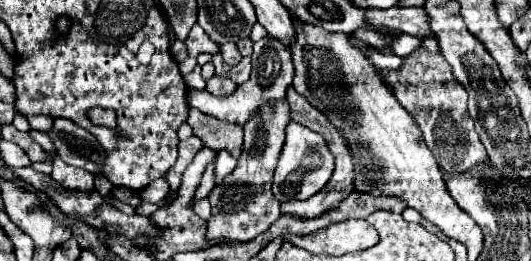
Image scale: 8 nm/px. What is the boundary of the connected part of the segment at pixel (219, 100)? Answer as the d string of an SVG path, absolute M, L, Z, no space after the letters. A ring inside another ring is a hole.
M265 37L265 39L261 39L259 43L253 45L251 59L253 59L251 77L249 77L249 81L239 85L235 89L235 93L223 95L223 97L215 97L207 89L203 89L203 91L191 89L189 91L189 105L199 109L205 115L211 115L211 117L217 117L217 119L223 119L223 121L229 121L229 123L245 125L247 119L251 119L255 113L259 113L265 105L285 101L287 99L285 91L287 91L287 87L293 81L293 63L291 63L289 51L281 43L277 43L275 39Z

